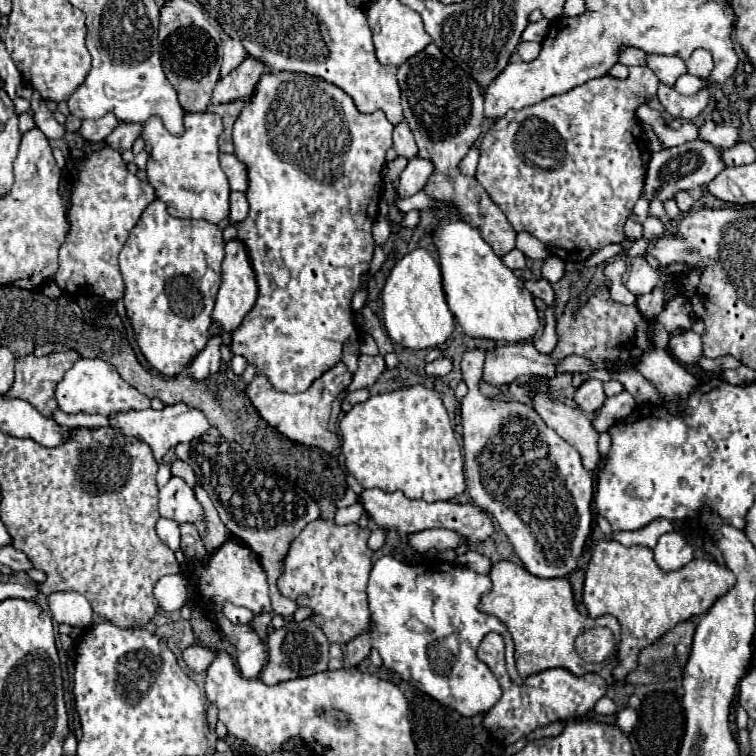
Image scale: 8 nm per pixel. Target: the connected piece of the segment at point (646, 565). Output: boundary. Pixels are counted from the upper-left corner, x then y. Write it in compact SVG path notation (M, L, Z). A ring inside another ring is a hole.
M601 540L591 556L591 562L585 572L585 592L583 592L583 604L587 606L587 612L591 618L611 614L621 624L621 644L617 652L617 666L611 670L611 676L615 682L625 682L627 674L637 670L637 658L639 652L647 646L653 646L659 638L663 638L673 626L679 622L685 622L693 616L703 616L719 598L723 598L729 588L735 586L733 572L719 566L711 558L693 558L687 566L675 572L663 572L655 560L653 552L645 546L621 546L613 540Z

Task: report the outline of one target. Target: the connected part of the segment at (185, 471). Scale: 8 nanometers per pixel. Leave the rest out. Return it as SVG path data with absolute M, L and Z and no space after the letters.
M175 460L175 462L171 464L171 474L183 478L191 488L195 488L195 484L197 484L197 476L195 476L195 472L193 472L185 462L181 462L181 460Z

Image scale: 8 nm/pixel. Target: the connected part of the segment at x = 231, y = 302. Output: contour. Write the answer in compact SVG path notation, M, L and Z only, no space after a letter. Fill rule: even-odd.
M231 240L225 246L225 258L223 258L223 272L221 272L221 288L217 294L215 310L213 310L213 320L223 332L235 332L245 316L251 312L257 300L257 282L255 282L255 272L249 264L245 246L239 240Z

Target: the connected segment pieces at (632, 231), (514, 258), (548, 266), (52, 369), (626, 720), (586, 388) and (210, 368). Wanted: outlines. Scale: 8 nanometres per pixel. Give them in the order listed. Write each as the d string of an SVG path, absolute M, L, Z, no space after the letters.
M631 216L627 218L627 222L625 222L625 228L623 228L623 232L625 232L625 238L629 238L629 240L639 240L641 236L643 236L643 224L641 222L635 222Z
M511 250L509 254L503 256L503 264L511 270L523 270L525 268L525 254L521 250Z
M547 256L543 262L543 268L541 268L541 274L543 276L555 276L555 282L557 282L565 274L565 262L557 256Z
M59 352L37 358L35 354L17 358L15 382L5 396L29 400L43 416L51 416L57 408L55 384L79 358L77 352Z
M627 704L625 706L621 706L619 710L617 710L617 722L615 724L619 724L625 732L627 732L627 736L633 732L635 726L639 721L639 716L635 710L631 710Z
M585 380L577 390L575 390L575 402L579 404L579 408L587 414L593 414L601 408L601 404L605 402L605 394L603 394L603 382L599 380Z
M213 336L207 342L205 350L191 362L189 378L197 382L205 382L209 376L215 376L219 372L219 362L221 362L219 346L221 346L221 336Z

